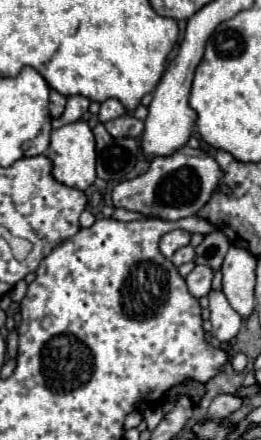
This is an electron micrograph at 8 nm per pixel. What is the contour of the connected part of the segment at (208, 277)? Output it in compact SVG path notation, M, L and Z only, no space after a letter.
M199 264L199 266L195 266L195 270L185 278L185 282L187 282L189 292L191 292L195 298L201 298L201 296L209 294L209 290L211 290L213 268Z

